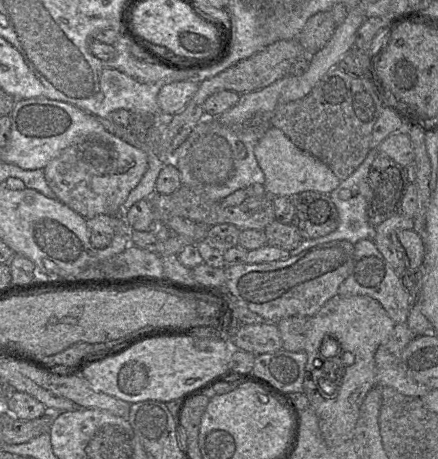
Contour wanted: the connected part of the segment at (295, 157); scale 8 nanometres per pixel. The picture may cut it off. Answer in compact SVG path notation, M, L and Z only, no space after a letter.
M271 126L257 143L256 160L265 175L265 189L271 197L296 196L305 191L330 194L340 180L322 161L299 149L280 129Z

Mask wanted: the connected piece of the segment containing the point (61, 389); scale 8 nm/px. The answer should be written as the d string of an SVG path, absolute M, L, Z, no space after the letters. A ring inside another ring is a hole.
M81 375L70 377L48 376L48 390L56 396L67 398L81 408L108 411L127 418L132 404L113 396L94 391Z

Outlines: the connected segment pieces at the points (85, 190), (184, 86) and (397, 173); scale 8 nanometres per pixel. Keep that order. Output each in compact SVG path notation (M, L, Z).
M105 130L81 138L64 149L43 168L43 172L56 199L85 219L90 219L97 215L119 214L147 168L145 152Z
M177 81L164 85L157 96L161 119L183 110L197 93L199 85L200 83L193 81Z
M379 153L368 174L372 195L368 202L369 223L375 228L402 213L401 205L408 187L406 169L387 155Z

